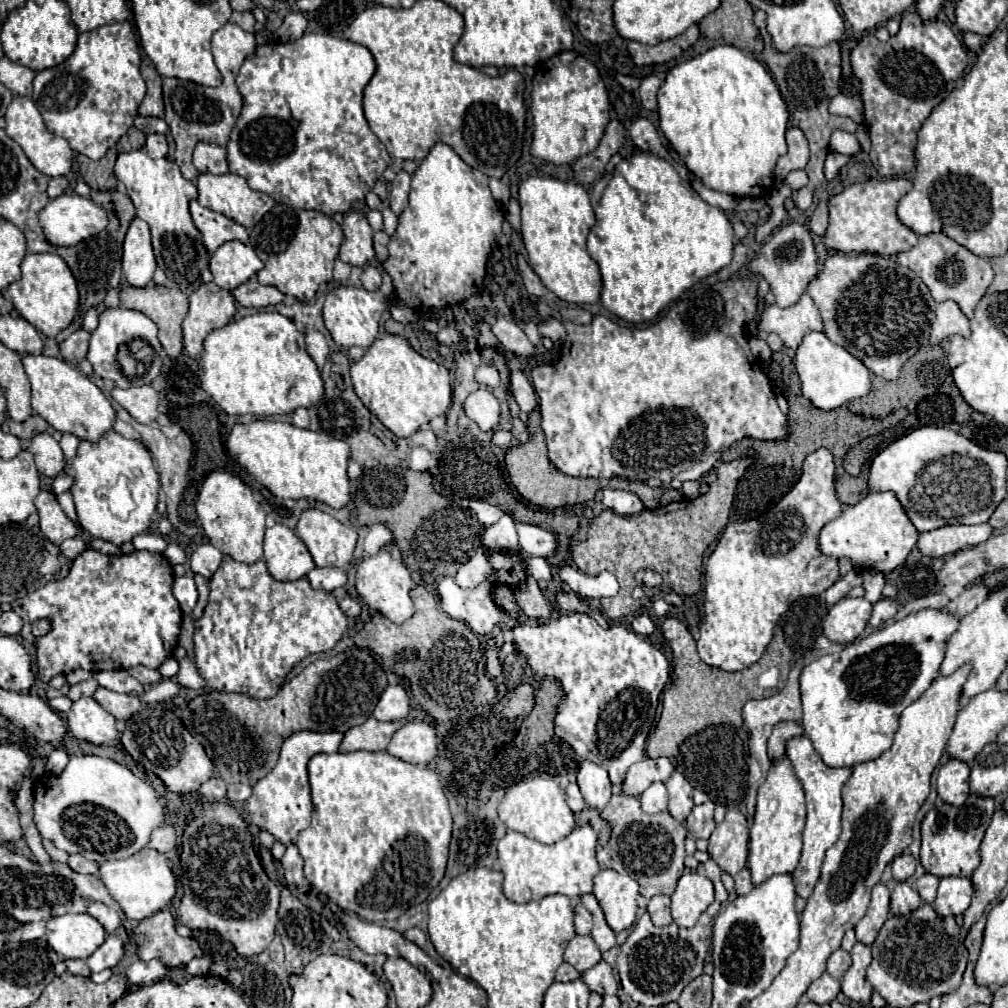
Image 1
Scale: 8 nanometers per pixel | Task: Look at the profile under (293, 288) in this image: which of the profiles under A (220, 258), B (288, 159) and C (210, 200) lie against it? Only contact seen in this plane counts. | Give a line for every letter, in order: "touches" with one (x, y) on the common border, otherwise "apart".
A: touches (257, 257)
B: touches (304, 209)
C: touches (261, 218)

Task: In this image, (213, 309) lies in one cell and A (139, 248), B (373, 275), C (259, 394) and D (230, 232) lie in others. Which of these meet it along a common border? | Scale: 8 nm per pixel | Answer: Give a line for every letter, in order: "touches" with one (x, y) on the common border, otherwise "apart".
A: apart
B: apart
C: touches (214, 329)
D: apart

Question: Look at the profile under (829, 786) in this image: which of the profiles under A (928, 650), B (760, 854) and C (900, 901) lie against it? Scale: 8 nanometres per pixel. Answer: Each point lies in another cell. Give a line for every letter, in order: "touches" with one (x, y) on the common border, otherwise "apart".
A: touches (821, 757)
B: touches (805, 805)
C: apart

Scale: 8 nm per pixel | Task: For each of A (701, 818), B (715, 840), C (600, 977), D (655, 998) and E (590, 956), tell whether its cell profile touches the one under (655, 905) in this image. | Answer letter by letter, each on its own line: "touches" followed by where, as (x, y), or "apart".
A: apart
B: apart
C: apart
D: touches (657, 925)
E: apart

